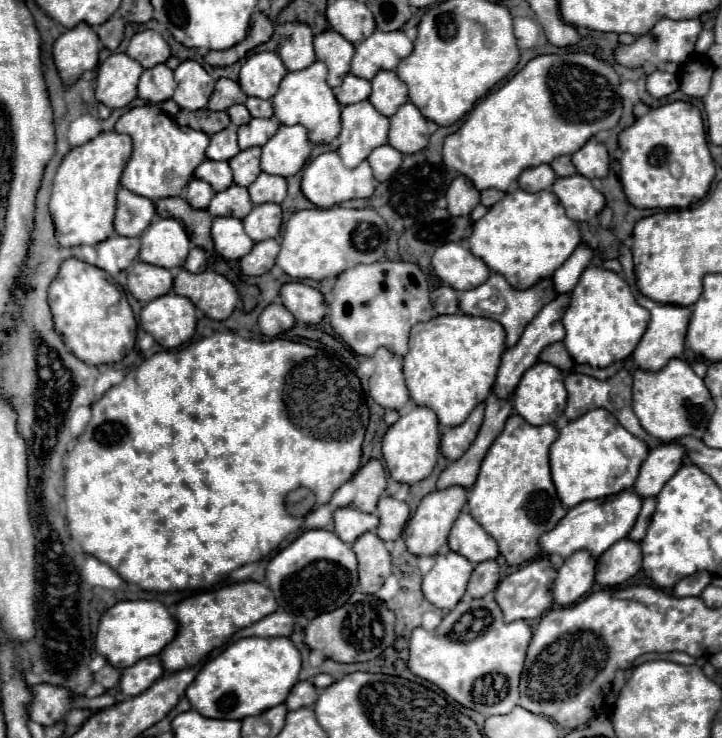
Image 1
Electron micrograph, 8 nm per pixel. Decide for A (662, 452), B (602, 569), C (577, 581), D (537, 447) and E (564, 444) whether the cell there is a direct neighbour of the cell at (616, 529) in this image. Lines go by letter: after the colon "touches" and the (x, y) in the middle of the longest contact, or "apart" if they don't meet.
A: touches (637, 494)
B: touches (611, 545)
C: touches (577, 551)
D: touches (549, 530)
E: touches (600, 498)

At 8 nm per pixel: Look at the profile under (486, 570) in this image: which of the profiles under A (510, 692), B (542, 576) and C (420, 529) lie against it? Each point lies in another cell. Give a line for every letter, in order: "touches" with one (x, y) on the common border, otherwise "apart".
A: touches (481, 596)
B: touches (497, 585)
C: apart

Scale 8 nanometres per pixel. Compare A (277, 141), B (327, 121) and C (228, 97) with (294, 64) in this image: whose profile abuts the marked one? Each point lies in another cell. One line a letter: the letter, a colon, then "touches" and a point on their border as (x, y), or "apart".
A: apart
B: touches (303, 68)
C: apart

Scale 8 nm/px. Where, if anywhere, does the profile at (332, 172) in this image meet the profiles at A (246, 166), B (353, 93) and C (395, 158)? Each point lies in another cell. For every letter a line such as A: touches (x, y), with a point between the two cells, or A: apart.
A: apart
B: apart
C: touches (372, 172)

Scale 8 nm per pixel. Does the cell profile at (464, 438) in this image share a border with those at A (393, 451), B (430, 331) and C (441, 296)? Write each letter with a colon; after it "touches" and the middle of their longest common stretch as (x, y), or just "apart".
A: touches (439, 442)
B: touches (467, 416)
C: apart

